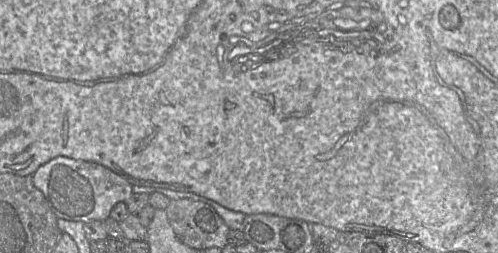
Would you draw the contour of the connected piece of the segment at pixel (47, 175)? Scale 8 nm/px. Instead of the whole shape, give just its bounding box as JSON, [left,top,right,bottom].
[32,156,133,221]

